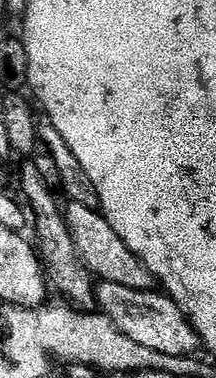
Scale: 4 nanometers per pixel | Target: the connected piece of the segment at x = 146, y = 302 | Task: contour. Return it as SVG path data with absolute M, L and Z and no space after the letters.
M103 282L100 287L99 291L97 288L96 299L98 295L101 314L107 315L123 335L136 341L136 345L144 345L155 355L171 357L186 357L193 352L190 350L194 347L194 339L196 343L196 332L183 308L179 304L178 308L169 294L157 295L154 289L135 291L122 284L108 282Z

